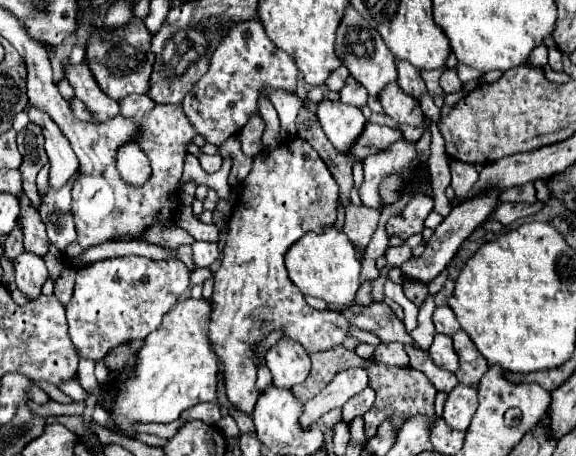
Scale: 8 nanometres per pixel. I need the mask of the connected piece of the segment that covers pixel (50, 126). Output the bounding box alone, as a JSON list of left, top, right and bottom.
[29,108,79,192]

